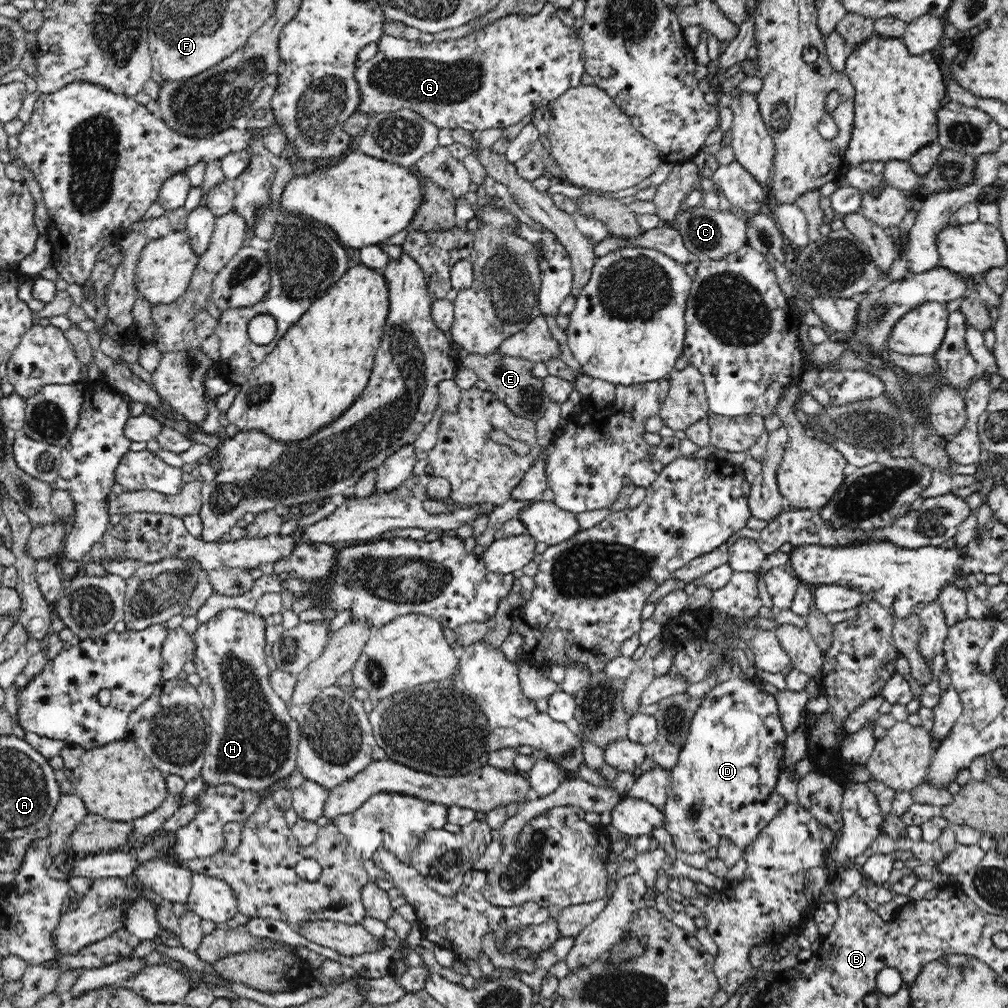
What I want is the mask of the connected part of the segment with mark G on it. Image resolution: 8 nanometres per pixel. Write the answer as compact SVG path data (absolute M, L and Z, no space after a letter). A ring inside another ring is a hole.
M548 1L544 4L542 10L536 12L536 14L508 14L508 16L502 16L502 18L498 18L498 20L486 24L486 26L477 27L466 36L447 41L423 43L419 39L408 41L403 37L397 38L392 35L382 34L376 42L376 54L355 69L354 79L355 82L358 82L361 97L355 115L368 114L372 117L376 114L409 109L438 128L451 128L451 130L463 128L464 130L469 130L472 134L481 130L488 130L489 128L508 128L510 125L522 122L528 115L534 114L538 108L549 106L568 90L582 85L582 77L585 74L585 56L582 41L578 37L577 30L573 27L565 26L560 21L560 18L556 15L556 9L556 6L553 6Z

